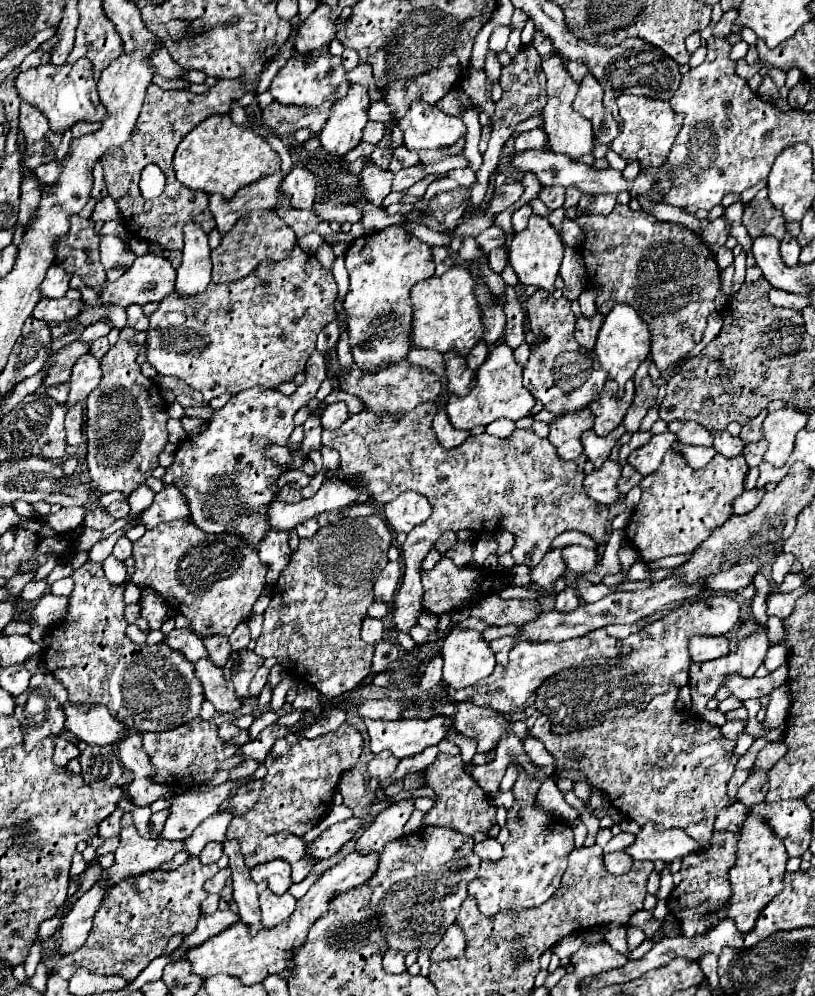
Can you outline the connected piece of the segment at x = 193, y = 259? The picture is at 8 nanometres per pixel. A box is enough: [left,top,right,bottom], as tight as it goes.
[175,224,211,296]

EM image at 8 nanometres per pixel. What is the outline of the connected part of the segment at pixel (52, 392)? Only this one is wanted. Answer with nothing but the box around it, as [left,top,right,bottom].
[47,384,69,406]

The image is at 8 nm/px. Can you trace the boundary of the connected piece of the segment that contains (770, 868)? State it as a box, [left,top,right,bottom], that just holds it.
[729,812,789,932]

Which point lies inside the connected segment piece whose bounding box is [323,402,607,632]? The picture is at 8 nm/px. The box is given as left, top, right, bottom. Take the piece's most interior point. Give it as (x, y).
(519, 484)

